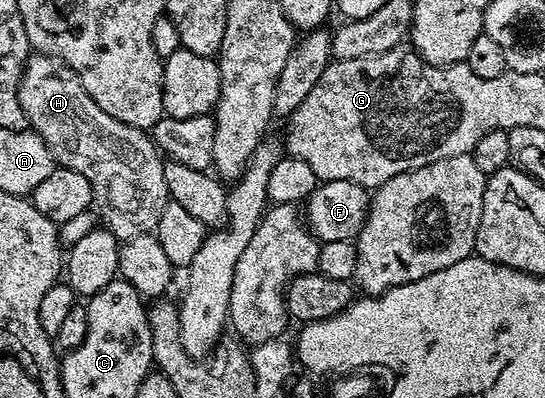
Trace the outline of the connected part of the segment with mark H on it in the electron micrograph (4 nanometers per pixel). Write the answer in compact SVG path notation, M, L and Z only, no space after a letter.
M36 52L29 57L20 77L18 100L22 112L26 112L29 127L42 136L57 163L63 169L82 172L82 176L90 180L92 200L99 217L107 223L106 229L114 232L121 243L155 231L158 220L162 220L162 208L166 208L170 199L164 179L165 159L145 131L122 124L122 120L114 120L114 116L102 112L102 108L90 100L86 88L82 88L82 80L78 80L78 76L65 62L51 54Z

